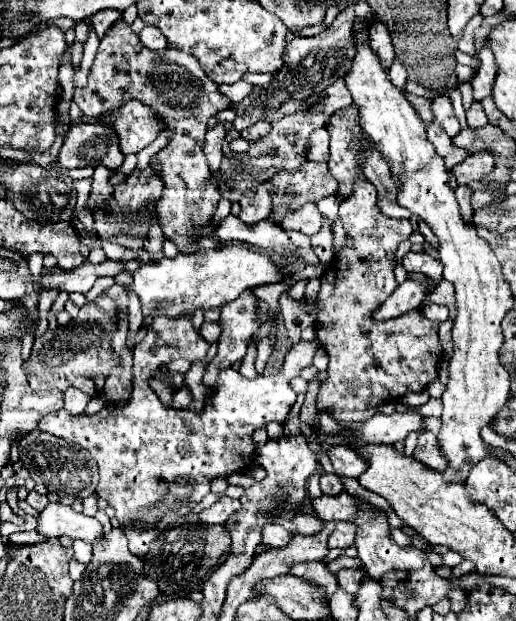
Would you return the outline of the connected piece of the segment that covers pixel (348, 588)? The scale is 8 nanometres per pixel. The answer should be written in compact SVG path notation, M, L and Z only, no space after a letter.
M347 568L347 570L337 572L337 584L349 594L357 592L357 586L359 586L361 578L363 578L363 572L359 568Z

